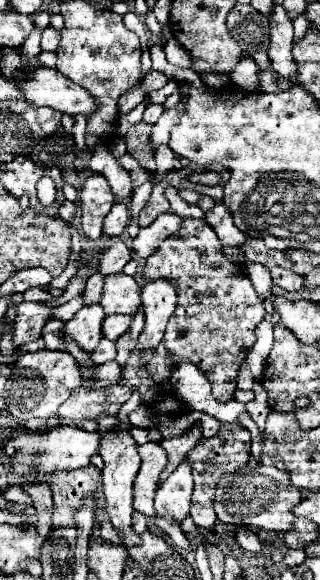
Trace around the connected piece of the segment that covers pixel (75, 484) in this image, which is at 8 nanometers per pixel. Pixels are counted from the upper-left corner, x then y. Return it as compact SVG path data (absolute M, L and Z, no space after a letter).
M86 466L80 470L70 472L54 472L54 476L48 478L48 486L52 490L54 500L54 512L52 512L52 526L72 526L74 524L74 512L82 504L84 494L98 490L98 480L102 472L94 466Z

